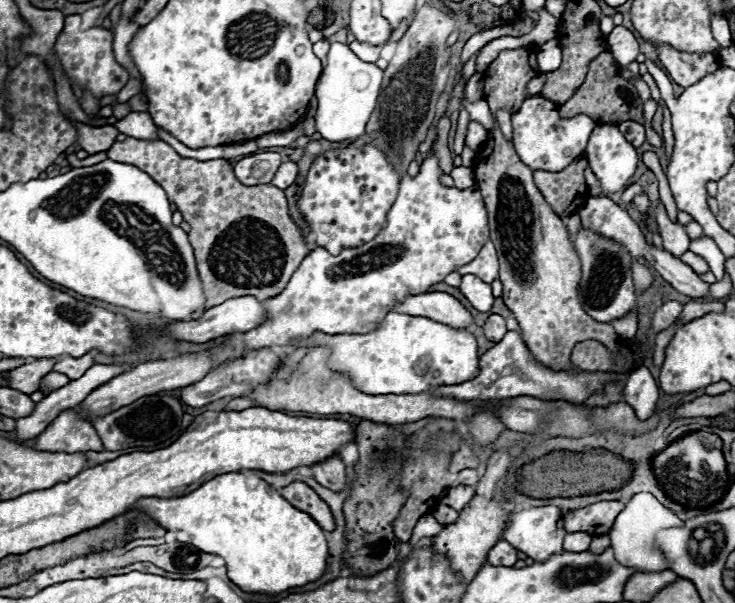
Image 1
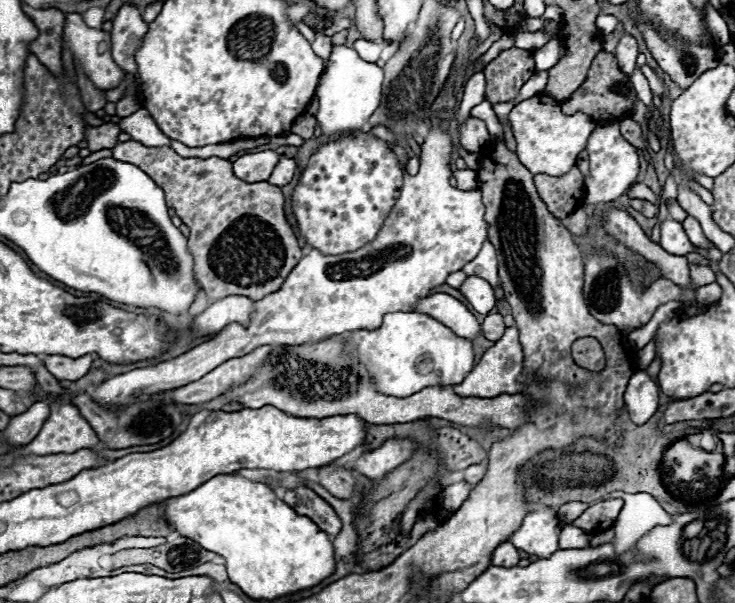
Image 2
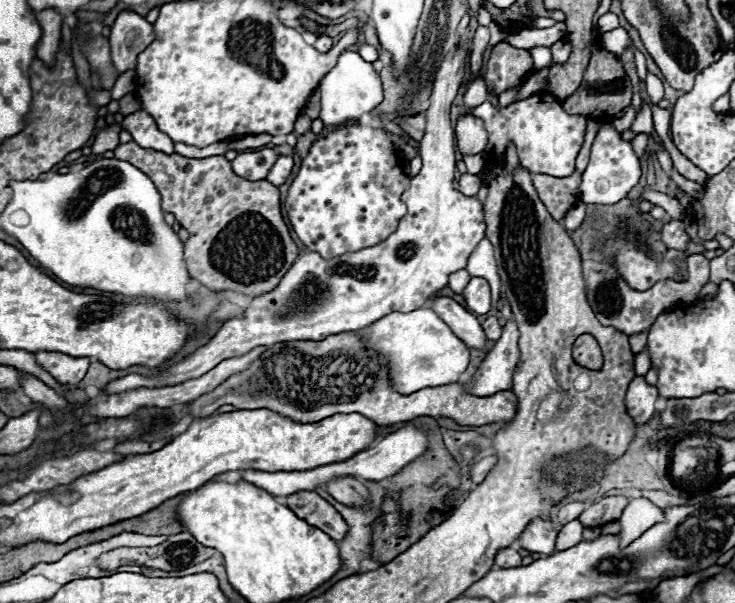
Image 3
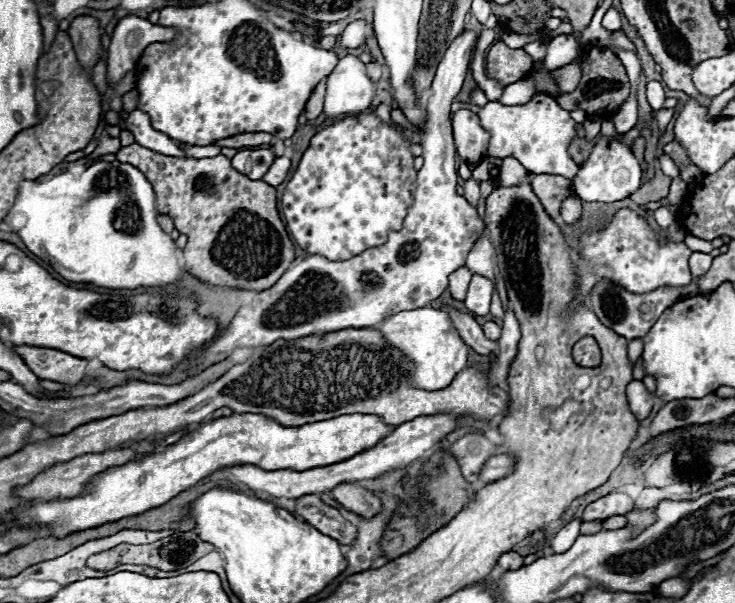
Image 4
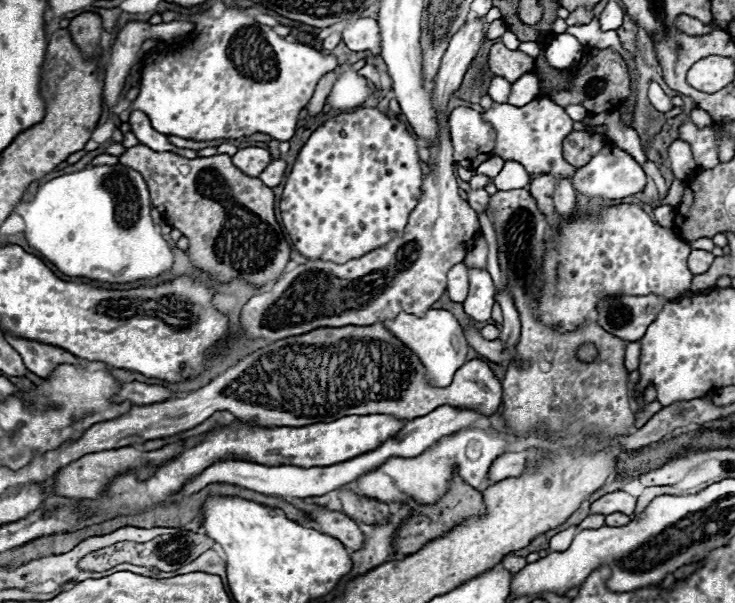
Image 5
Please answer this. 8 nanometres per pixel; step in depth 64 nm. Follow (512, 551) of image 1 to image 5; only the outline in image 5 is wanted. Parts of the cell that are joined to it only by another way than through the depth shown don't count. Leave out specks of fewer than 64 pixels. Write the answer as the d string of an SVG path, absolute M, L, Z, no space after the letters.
M506 554L502 558L502 566L506 570L510 570L512 574L516 574L516 570L520 570L520 566L526 566L526 560L522 556L514 556L514 554Z

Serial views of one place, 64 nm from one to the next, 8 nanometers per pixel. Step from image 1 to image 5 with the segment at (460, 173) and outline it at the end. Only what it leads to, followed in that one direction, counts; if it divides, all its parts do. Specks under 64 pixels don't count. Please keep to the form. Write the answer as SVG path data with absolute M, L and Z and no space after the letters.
M470 188L468 190L468 204L476 210L476 212L488 212L488 198L490 194L484 188Z

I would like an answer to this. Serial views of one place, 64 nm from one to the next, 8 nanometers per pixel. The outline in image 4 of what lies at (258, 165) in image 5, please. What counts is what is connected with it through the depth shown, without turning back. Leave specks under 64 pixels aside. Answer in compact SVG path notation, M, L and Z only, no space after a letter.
M260 148L260 150L240 150L232 158L232 166L240 174L248 176L250 180L260 180L260 178L264 178L264 174L268 172L268 166L272 166L274 160L276 160L276 156L268 148Z

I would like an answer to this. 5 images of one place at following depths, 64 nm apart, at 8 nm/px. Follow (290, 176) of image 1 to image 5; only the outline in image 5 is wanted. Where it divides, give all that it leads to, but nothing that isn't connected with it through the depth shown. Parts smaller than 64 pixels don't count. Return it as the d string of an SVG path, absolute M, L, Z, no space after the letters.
M274 160L274 162L260 174L260 180L262 180L266 186L274 188L274 186L280 184L280 180L282 180L282 176L284 176L284 170L286 170L286 160Z

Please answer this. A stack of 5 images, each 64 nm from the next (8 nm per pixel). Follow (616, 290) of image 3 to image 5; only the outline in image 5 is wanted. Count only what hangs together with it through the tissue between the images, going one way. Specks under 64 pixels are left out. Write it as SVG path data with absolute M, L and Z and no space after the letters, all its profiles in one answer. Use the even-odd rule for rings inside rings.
M692 249L687 263L693 274L704 274L704 272L710 268L710 264L714 262L714 259L715 257L712 256L711 252L700 249ZM692 264L696 264L696 266L692 266ZM656 294L602 298L596 308L598 324L626 342L636 342L668 302L668 298Z

